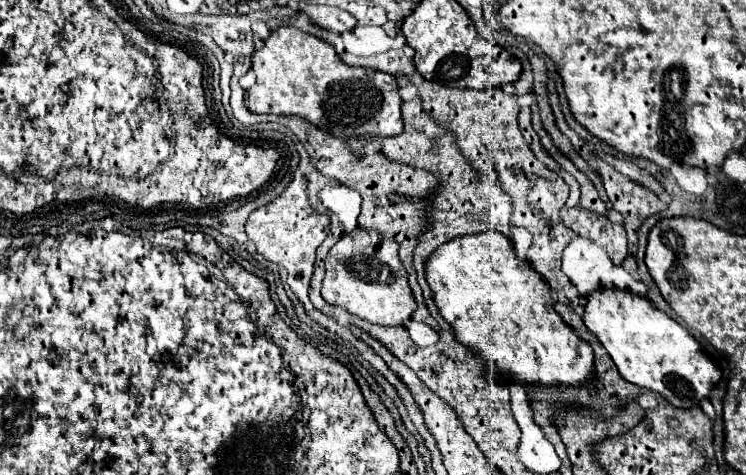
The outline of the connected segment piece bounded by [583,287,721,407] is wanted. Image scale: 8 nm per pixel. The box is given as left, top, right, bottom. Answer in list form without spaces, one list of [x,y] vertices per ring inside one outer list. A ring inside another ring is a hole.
[[[615,287],[597,289],[597,291],[589,293],[587,303],[585,303],[583,323],[603,343],[603,347],[615,361],[623,379],[663,395],[675,407],[697,407],[699,401],[705,399],[709,395],[709,391],[713,389],[713,385],[721,379],[721,371],[701,351],[701,347],[693,339],[693,335],[685,327],[675,323],[671,317],[667,317],[663,311],[653,307],[653,303],[649,299],[639,297],[637,293],[631,293],[627,289],[615,289]]]

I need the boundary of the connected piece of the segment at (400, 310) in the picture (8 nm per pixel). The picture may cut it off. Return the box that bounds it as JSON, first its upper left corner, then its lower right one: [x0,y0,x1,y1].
[321,229,415,325]

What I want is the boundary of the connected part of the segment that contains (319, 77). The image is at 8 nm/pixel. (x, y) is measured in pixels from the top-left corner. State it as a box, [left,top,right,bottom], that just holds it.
[247,27,403,139]

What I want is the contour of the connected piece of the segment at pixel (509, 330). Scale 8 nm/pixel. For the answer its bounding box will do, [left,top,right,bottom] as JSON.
[425,231,593,385]

